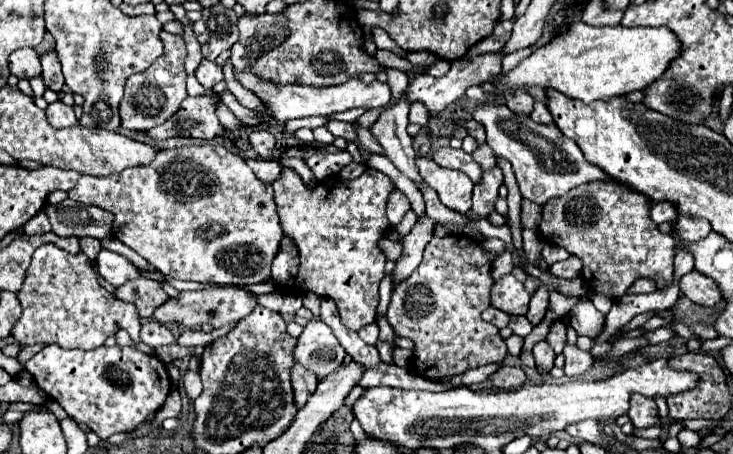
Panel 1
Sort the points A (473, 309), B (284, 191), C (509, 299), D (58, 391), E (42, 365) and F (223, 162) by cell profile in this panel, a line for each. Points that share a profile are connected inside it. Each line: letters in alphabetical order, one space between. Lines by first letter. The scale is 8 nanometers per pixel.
A
B
C
D E
F

